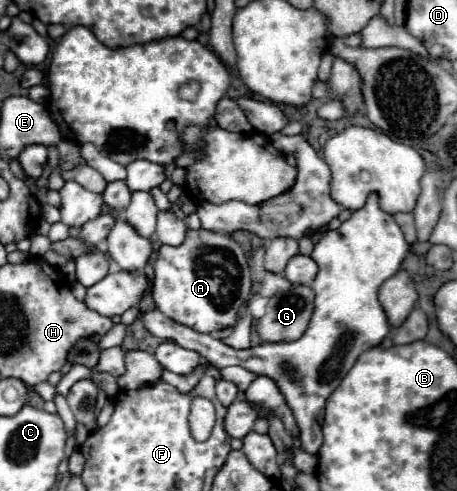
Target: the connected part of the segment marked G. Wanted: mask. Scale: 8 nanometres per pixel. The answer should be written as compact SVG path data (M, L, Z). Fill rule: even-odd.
M292 285L288 293L274 295L266 315L258 319L256 331L264 343L296 341L306 331L314 313L314 291L306 285Z

